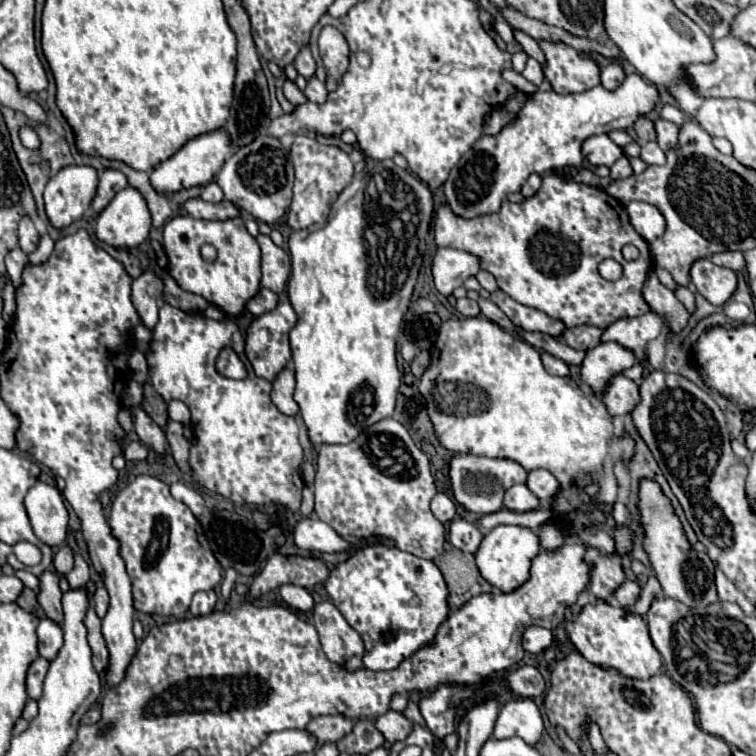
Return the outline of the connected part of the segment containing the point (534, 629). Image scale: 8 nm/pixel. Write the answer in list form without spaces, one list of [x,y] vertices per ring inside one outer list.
[[[528,626],[524,630],[524,638],[522,638],[522,646],[526,652],[532,652],[532,654],[538,654],[538,652],[544,652],[546,648],[550,648],[554,644],[554,638],[552,638],[552,632],[548,628],[542,628],[542,626]]]

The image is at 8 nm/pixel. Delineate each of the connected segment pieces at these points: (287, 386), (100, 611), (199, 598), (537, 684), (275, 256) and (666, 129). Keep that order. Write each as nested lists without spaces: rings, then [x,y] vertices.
[[[292,368],[282,370],[278,378],[272,382],[272,402],[286,416],[298,416],[298,404],[292,398],[294,388],[296,388],[296,378]]]
[[[98,586],[96,594],[94,594],[94,606],[96,606],[96,614],[100,618],[104,618],[106,610],[108,610],[108,592],[104,586]]]
[[[208,590],[208,592],[198,592],[194,594],[192,598],[192,604],[190,604],[190,614],[192,616],[204,616],[204,614],[210,614],[216,606],[216,592],[214,590]]]
[[[520,666],[512,672],[508,672],[506,684],[520,698],[524,696],[524,692],[544,692],[544,688],[546,688],[542,674],[534,666]]]
[[[258,234],[256,240],[262,250],[262,286],[280,294],[290,276],[290,256],[270,236]]]
[[[656,118],[654,130],[656,130],[656,142],[662,150],[670,150],[670,148],[678,146],[678,126],[676,124],[662,120],[662,118]]]

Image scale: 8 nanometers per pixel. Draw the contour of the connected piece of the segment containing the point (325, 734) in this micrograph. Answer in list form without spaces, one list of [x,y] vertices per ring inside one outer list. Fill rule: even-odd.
[[[322,714],[308,724],[308,730],[318,738],[318,744],[322,746],[326,742],[338,742],[352,730],[352,726],[354,720],[342,714]]]

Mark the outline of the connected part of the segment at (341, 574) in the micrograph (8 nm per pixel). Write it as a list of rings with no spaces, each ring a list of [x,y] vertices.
[[[384,544],[364,546],[348,562],[336,566],[326,580],[326,592],[348,624],[362,636],[366,646],[362,662],[368,670],[398,668],[402,660],[434,638],[450,612],[446,604],[448,590],[440,570],[430,560]]]

